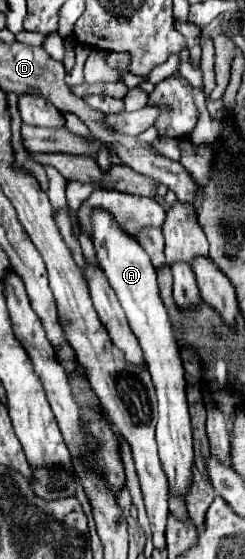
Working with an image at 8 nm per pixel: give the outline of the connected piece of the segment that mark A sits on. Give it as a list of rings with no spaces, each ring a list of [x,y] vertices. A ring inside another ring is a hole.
[[[95,209],[91,219],[93,219],[93,235],[95,235],[93,245],[97,251],[99,265],[105,271],[105,277],[111,289],[115,291],[121,307],[125,309],[131,331],[139,339],[147,369],[157,389],[157,399],[159,399],[157,445],[159,445],[159,459],[163,465],[163,471],[169,479],[171,491],[179,493],[185,499],[185,493],[191,485],[191,465],[193,465],[193,437],[191,437],[191,421],[189,421],[189,409],[187,409],[187,397],[185,397],[187,383],[185,383],[185,371],[183,371],[183,361],[175,341],[175,333],[167,317],[165,305],[159,297],[157,273],[147,253],[143,253],[143,247],[133,237],[123,233],[109,213],[105,213],[103,209]]]

